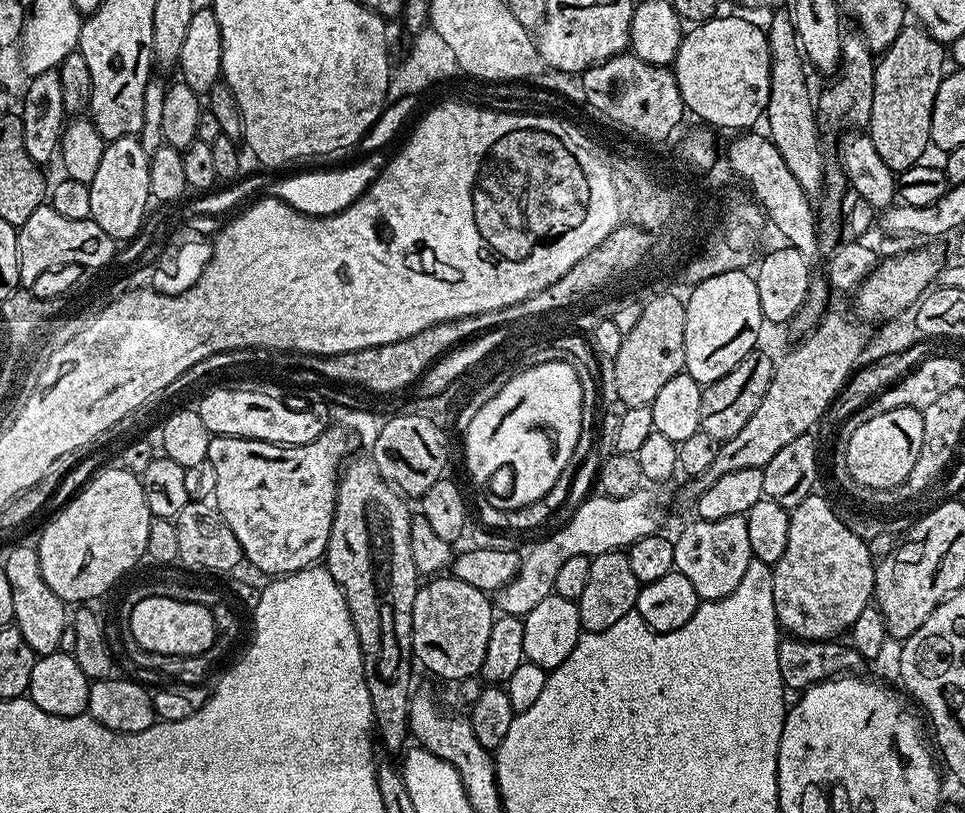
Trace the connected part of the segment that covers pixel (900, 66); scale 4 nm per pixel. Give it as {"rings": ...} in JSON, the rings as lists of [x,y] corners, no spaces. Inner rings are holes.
{"rings":[[[905,23],[904,29],[894,38],[890,47],[876,60],[874,74],[874,106],[870,110],[870,122],[866,135],[874,142],[874,150],[886,166],[894,174],[905,172],[925,159],[924,151],[929,151],[932,139],[930,138],[930,118],[934,114],[934,98],[938,94],[938,86],[946,75],[946,48],[940,41],[935,40],[920,27],[919,23]]]}

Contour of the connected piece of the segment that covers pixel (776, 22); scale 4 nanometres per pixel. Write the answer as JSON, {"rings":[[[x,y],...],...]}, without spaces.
{"rings":[[[776,10],[771,13],[772,21],[766,24],[768,50],[772,53],[770,66],[770,98],[766,124],[766,136],[772,140],[782,156],[790,173],[798,180],[799,186],[809,198],[816,198],[825,191],[824,156],[820,153],[821,129],[818,127],[818,108],[808,89],[808,76],[804,73],[805,61],[796,38],[796,27],[787,11]]]}

